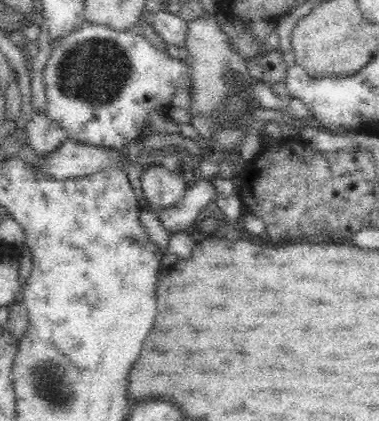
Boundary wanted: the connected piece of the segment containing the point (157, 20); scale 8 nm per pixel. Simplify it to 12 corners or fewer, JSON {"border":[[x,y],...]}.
{"border":[[170,12],[146,14],[166,44],[186,48],[190,28]]}

